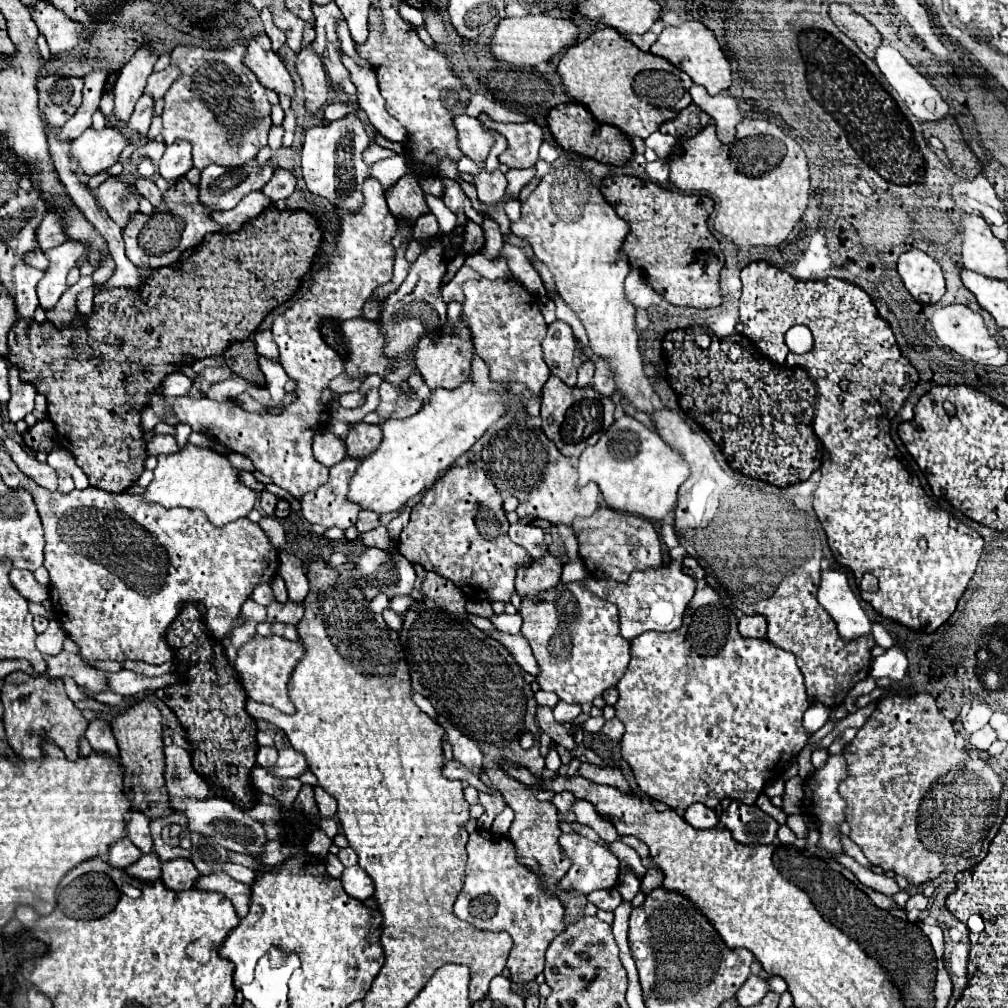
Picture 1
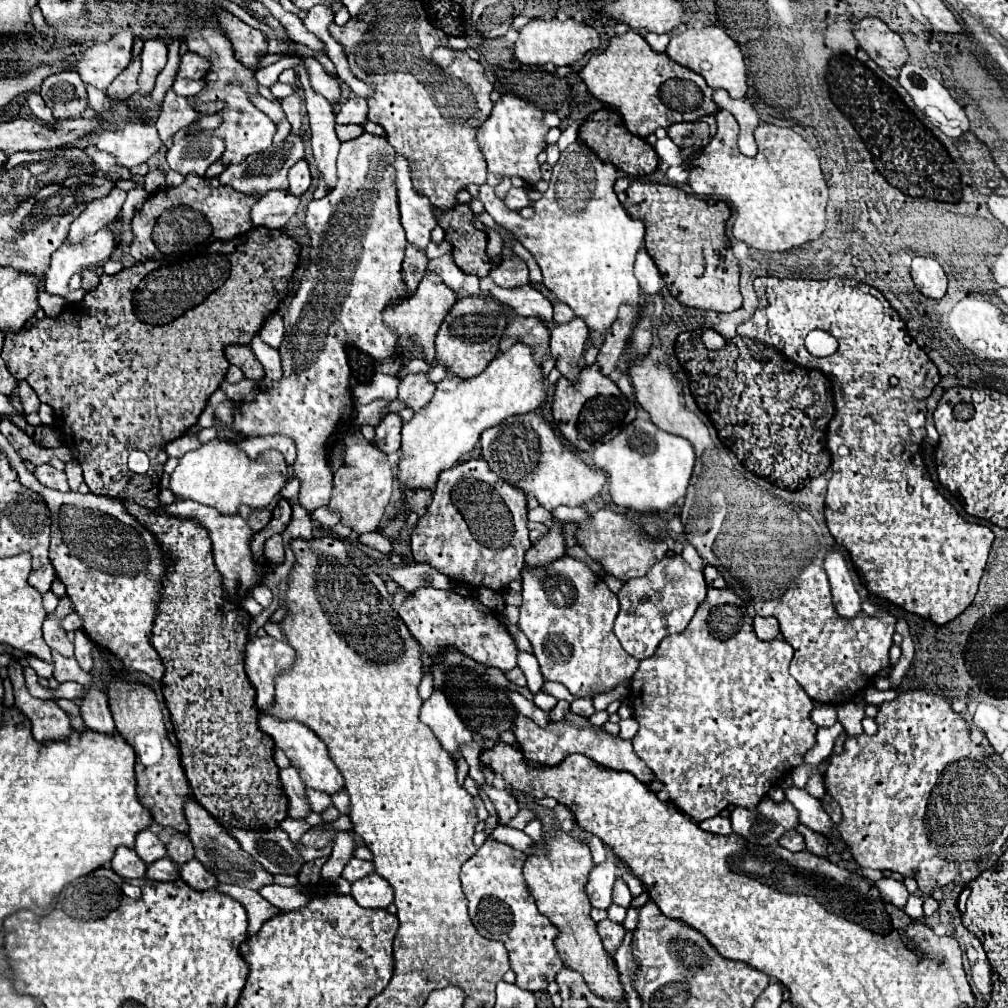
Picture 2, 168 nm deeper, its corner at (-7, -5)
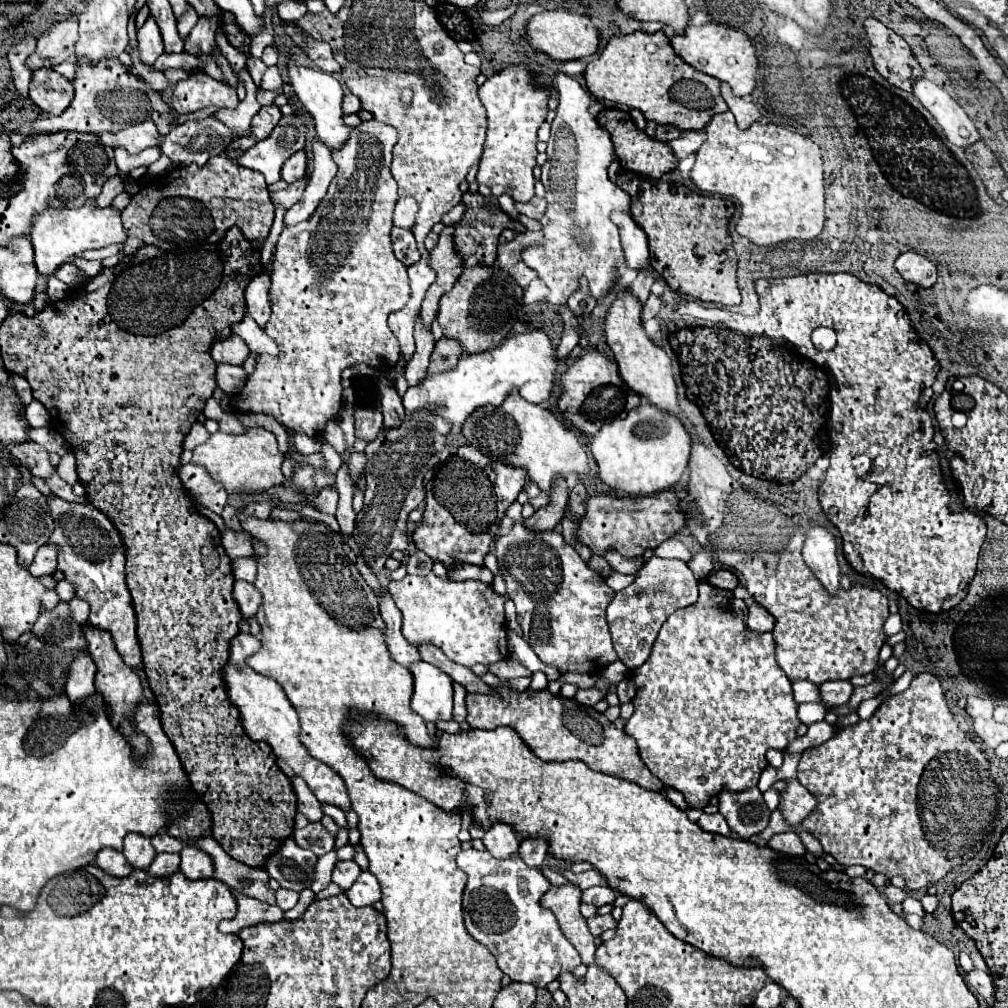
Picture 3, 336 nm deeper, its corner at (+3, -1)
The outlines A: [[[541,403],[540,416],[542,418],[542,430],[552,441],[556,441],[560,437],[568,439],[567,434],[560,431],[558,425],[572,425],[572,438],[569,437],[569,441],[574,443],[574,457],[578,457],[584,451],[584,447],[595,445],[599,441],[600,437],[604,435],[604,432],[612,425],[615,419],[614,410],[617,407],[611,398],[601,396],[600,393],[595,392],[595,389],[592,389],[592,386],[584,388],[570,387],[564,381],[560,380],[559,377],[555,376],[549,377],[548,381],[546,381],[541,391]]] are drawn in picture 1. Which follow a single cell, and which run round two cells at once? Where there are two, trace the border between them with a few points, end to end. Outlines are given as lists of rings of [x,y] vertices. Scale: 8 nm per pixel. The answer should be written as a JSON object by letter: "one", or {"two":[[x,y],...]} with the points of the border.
{"A":"one"}

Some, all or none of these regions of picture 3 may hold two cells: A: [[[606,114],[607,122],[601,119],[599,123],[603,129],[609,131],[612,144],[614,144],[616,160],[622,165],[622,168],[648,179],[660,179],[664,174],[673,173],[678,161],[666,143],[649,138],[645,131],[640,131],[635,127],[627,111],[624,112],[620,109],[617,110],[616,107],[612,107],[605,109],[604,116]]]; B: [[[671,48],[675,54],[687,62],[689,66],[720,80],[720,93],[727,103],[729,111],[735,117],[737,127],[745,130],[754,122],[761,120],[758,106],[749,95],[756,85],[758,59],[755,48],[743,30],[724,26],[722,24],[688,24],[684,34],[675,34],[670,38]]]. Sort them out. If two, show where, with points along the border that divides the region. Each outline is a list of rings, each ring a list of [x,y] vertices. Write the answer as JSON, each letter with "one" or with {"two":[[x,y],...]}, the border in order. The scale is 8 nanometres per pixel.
{"A":"one","B":{"two":[[720,82],[725,82],[735,95],[748,96]]}}

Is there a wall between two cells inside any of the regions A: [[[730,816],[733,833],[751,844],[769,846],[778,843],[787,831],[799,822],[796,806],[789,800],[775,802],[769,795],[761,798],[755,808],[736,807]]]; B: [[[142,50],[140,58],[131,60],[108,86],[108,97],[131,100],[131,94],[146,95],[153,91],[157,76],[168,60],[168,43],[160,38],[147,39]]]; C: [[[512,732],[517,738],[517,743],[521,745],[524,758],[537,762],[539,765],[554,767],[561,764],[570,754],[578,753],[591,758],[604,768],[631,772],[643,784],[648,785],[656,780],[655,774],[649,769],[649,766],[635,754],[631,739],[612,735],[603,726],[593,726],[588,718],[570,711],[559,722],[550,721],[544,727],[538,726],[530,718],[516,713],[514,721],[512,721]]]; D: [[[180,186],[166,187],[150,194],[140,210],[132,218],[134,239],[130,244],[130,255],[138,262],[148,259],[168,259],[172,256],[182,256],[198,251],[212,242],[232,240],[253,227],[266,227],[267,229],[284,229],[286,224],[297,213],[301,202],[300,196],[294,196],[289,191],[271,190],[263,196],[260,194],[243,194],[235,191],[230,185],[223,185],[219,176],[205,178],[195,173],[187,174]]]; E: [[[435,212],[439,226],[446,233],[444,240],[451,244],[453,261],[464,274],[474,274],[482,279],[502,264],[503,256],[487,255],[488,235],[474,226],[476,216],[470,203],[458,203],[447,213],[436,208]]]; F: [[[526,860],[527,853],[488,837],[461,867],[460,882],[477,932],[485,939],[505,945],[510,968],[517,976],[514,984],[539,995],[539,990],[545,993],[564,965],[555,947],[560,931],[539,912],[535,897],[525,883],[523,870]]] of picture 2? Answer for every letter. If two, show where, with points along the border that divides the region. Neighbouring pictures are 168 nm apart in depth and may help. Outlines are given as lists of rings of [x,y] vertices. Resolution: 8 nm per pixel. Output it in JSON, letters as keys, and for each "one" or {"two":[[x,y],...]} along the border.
{"A":"one","B":{"two":[[140,58],[141,66],[137,78],[138,93]]},"C":"one","D":{"two":[[262,196],[250,208],[250,218],[254,226]]},"E":"one","F":"one"}

